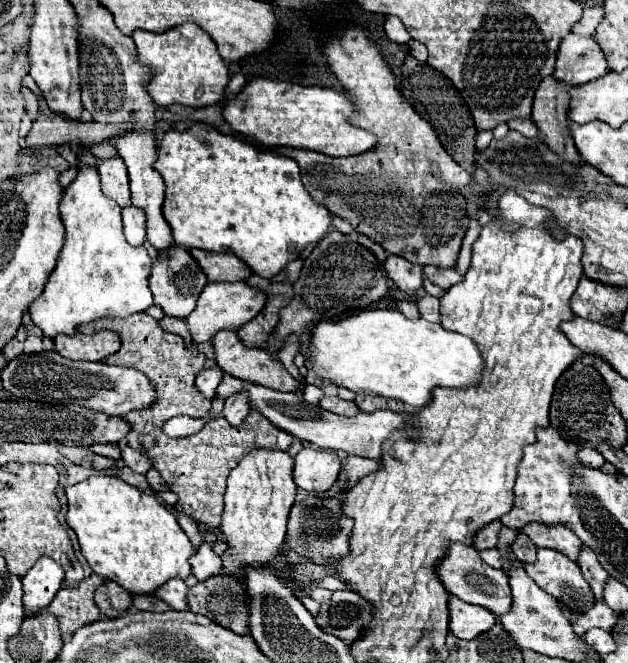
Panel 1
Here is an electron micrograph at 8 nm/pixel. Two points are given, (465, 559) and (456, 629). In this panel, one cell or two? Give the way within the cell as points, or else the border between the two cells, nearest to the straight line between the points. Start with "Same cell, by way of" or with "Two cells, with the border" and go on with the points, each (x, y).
Two cells, with the border (451, 596), (456, 596), (466, 603), (480, 605), (480, 607), (488, 609), (497, 617), (498, 621)

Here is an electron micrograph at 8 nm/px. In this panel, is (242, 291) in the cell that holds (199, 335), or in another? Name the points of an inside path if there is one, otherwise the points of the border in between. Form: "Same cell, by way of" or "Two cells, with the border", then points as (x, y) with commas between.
Same cell, by way of (235, 307)

